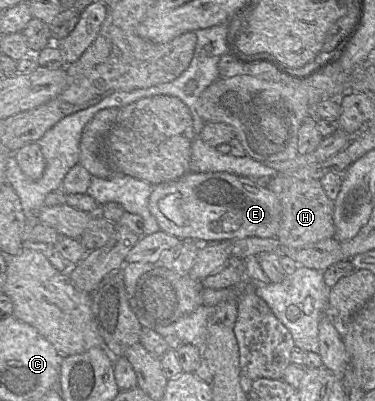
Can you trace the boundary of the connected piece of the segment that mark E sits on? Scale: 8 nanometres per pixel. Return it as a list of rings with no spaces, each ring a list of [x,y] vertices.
[[[227,172],[187,173],[184,176],[154,185],[149,209],[161,231],[181,240],[195,240],[201,245],[248,237],[276,237],[281,221],[281,204],[277,195],[250,178]]]

